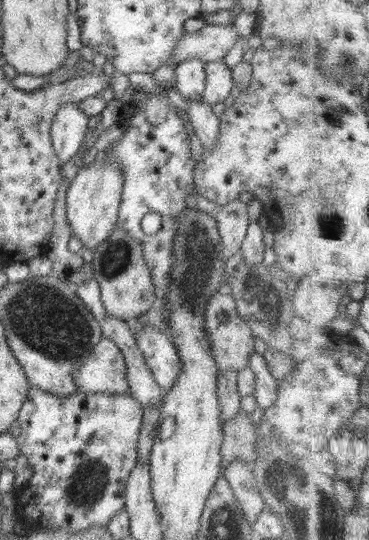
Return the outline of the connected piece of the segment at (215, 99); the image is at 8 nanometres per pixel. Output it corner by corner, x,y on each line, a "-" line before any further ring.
223,60
206,62
204,69
206,72
206,85
202,99
212,107
225,101
231,90
233,90
234,82
230,68

